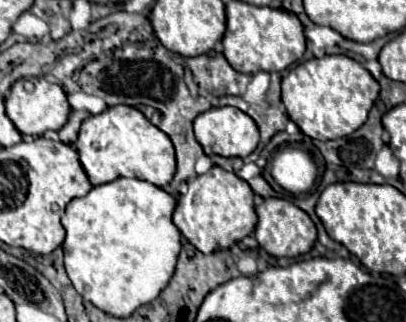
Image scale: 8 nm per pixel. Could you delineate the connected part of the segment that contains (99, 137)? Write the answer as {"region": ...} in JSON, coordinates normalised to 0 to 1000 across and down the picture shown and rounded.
{"region":[[[305,323],[276,329],[251,354],[217,360],[192,410],[187,466],[227,578],[310,547],[404,584],[409,571],[419,571],[433,534],[429,453],[419,429],[394,398],[384,398],[345,342]]]}

